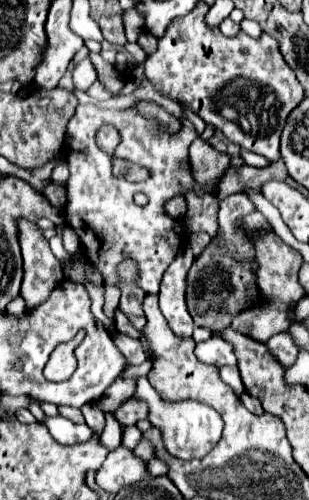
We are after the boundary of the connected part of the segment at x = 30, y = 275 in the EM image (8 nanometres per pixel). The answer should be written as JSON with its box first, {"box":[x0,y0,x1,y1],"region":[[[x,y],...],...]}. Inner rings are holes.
{"box":[18,219,64,309],"region":[[[22,219],[18,227],[18,241],[24,257],[24,281],[20,295],[26,299],[26,307],[32,309],[46,301],[52,289],[64,281],[64,271],[60,261],[52,255],[48,241],[44,239],[38,225]]]}

